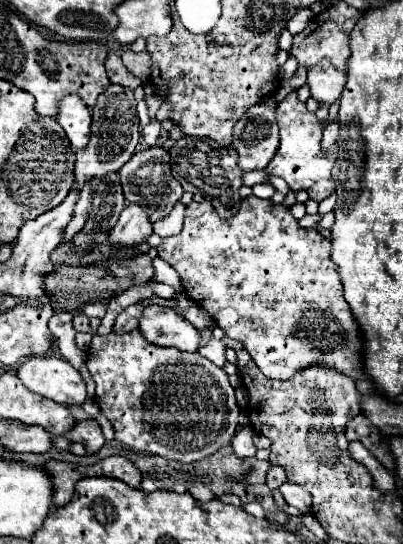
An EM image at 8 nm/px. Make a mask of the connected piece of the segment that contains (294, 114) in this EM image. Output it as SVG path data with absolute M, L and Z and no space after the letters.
M291 92L277 108L277 122L281 130L281 144L275 154L275 158L265 168L267 174L283 178L293 192L305 190L309 192L309 198L315 202L321 202L323 198L331 196L335 192L335 182L331 178L331 168L335 160L327 158L327 152L321 150L321 138L325 124L317 120L313 112L305 108L303 102L299 102L297 92Z

